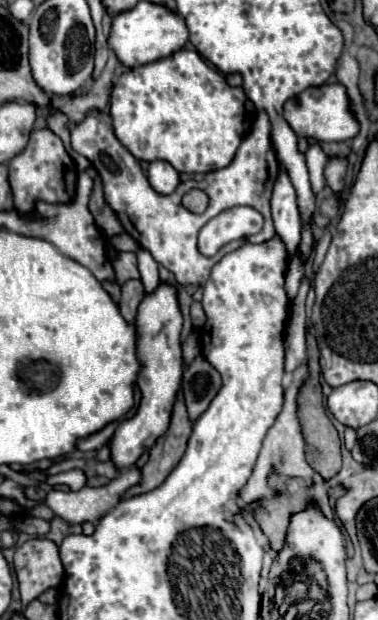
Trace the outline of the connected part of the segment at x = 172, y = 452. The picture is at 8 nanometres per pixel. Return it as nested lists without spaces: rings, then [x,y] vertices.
[[[183,395],[177,397],[177,403],[173,407],[171,425],[163,437],[157,439],[157,443],[149,451],[149,463],[141,469],[141,481],[133,487],[129,487],[121,499],[129,499],[133,495],[147,493],[155,487],[159,487],[167,475],[173,471],[173,467],[181,461],[187,441],[191,435],[191,421],[187,417],[187,409],[183,405]]]

